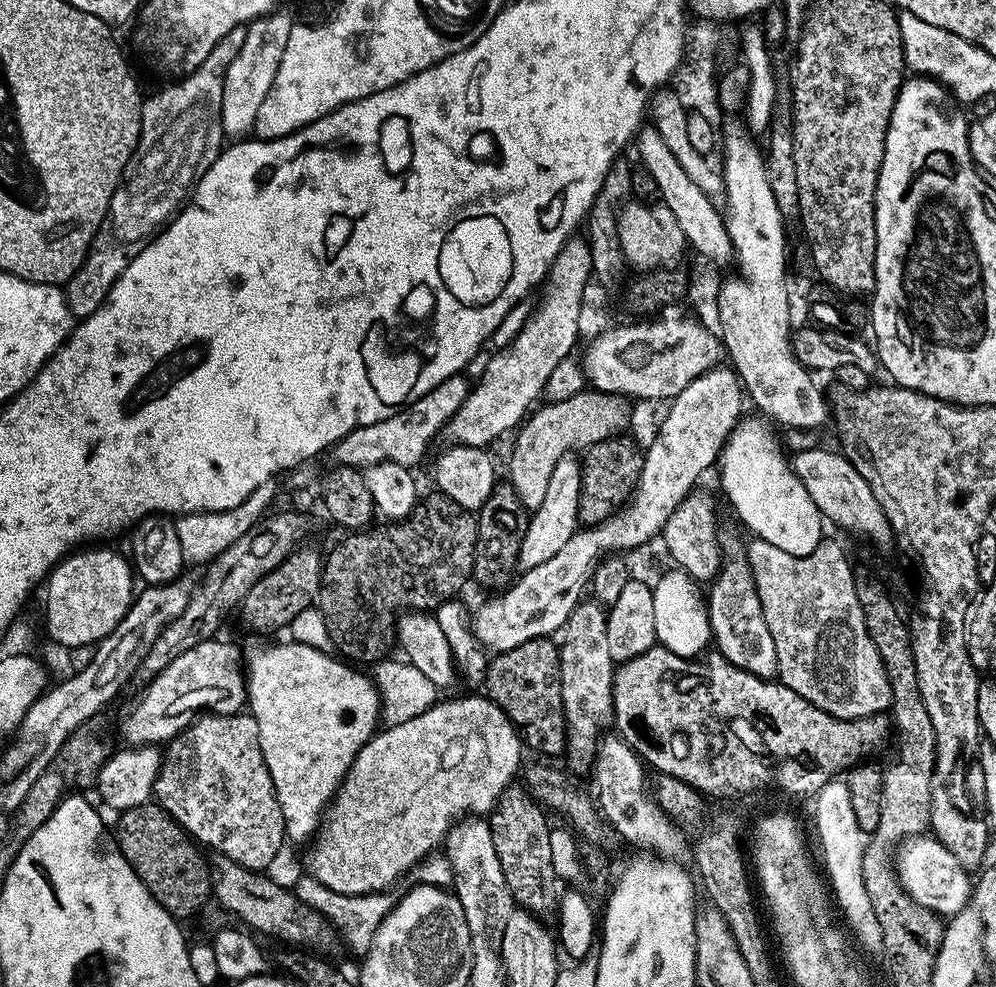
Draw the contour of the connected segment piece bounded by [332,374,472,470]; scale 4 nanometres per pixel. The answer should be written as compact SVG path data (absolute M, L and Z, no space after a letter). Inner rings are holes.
M458 375L447 379L442 386L438 386L430 394L424 395L418 402L404 408L394 418L380 422L376 426L359 428L341 440L332 450L337 465L358 469L378 467L384 462L392 462L406 469L415 469L428 444L447 427L449 421L456 416L469 398L472 386L468 384L465 375Z

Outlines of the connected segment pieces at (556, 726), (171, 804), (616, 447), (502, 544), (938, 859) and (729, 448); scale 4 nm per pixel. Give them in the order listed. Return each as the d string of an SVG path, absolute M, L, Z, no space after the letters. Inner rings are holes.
M551 639L531 640L518 646L518 650L499 653L489 663L483 687L488 699L508 715L508 721L531 751L533 748L544 756L565 755L568 736L560 681L560 649Z
M208 714L197 720L193 728L185 727L167 745L155 799L197 845L213 848L213 853L254 873L263 873L286 845L286 829L262 754L258 722L250 714Z
M628 438L603 440L587 449L580 469L580 519L585 525L605 524L631 501L644 469L645 453Z
M502 480L496 483L486 506L480 508L478 520L480 537L474 569L475 583L480 583L484 588L496 588L492 590L507 589L518 572L520 544L524 540L526 527L526 509L518 498L511 481Z
M912 836L902 842L896 852L894 867L900 885L914 902L942 918L951 918L960 913L974 891L969 871L933 836Z
M763 419L747 420L732 429L719 456L718 471L720 470L720 480L724 483L724 492L728 495L733 510L740 515L741 522L752 531L753 537L770 542L770 546L778 546L778 550L786 554L814 554L814 550L818 550L818 546L825 543L826 521L821 516L818 506L814 506L814 498L806 494L806 486L797 478L789 457L788 460L784 457L784 452L780 449L780 440L767 428L769 425Z

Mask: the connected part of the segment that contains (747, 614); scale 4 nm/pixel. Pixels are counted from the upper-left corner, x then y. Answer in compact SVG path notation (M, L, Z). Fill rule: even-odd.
M730 545L728 556L729 560L725 564L723 561L718 575L711 581L712 593L709 591L706 596L715 647L720 647L717 648L719 655L726 657L734 666L762 680L775 681L780 674L778 650L774 647L774 634L770 634L770 626L766 626L766 614L757 596L745 545Z

